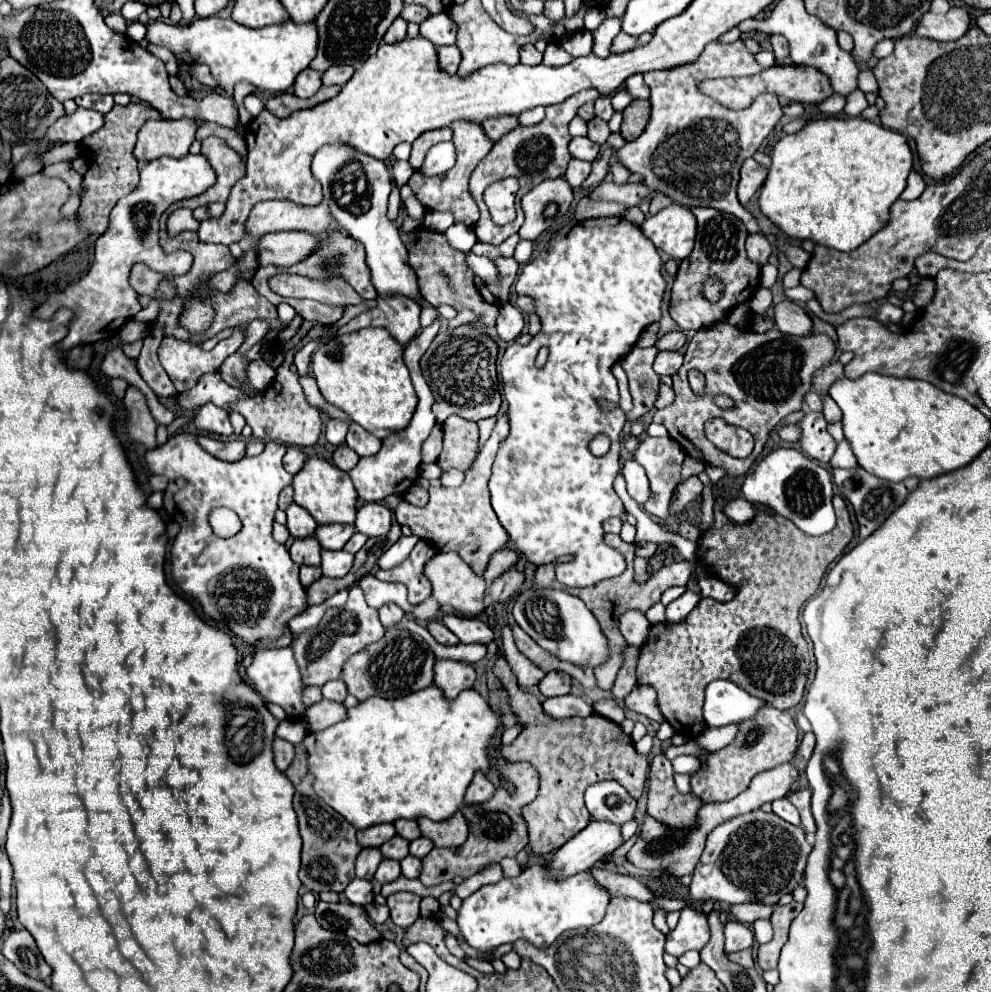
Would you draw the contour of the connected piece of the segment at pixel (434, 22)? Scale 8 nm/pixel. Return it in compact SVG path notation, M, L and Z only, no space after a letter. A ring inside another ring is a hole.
M439 12L421 22L421 36L431 40L435 46L455 44L457 24L451 20L447 12Z

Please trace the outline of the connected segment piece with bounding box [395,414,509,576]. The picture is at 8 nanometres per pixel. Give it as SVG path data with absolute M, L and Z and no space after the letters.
M503 414L503 416L499 416L491 438L483 444L473 468L465 472L465 480L459 488L429 488L427 506L417 508L417 506L411 506L403 498L395 508L395 518L401 526L409 526L415 536L427 540L429 544L435 544L435 548L439 548L441 552L457 552L477 576L483 576L489 556L495 550L501 550L503 546L507 546L507 542L509 542L505 528L499 524L499 520L491 508L491 502L489 502L491 496L489 496L489 488L487 488L493 458L497 454L499 442L507 434L509 434L509 420L507 420L507 414Z

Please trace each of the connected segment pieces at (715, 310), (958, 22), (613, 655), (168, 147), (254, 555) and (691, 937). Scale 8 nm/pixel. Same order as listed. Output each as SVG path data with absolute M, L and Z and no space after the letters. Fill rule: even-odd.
M691 208L691 212L697 218L697 240L695 250L691 256L687 256L677 272L675 284L671 288L671 306L669 314L677 322L677 326L687 330L701 330L717 320L723 320L727 310L747 302L759 288L759 266L751 260L747 260L745 252L745 240L747 230L739 218L733 214L725 214L715 208ZM707 278L717 278L723 284L723 292L719 302L709 302L703 296L703 282Z
M951 8L945 14L927 12L921 16L915 34L937 40L937 42L953 42L967 32L969 20L971 18L965 8Z
M605 534L605 544L609 544L611 548L615 548L617 552L623 552L625 560L627 560L627 570L617 576L617 578L607 578L607 580L601 580L593 586L587 586L587 588L569 588L569 586L563 586L557 582L555 578L555 566L559 562L551 562L551 564L543 564L537 568L537 574L535 574L535 584L537 586L551 586L551 588L561 588L561 590L567 590L569 594L573 596L579 596L587 608L593 612L593 616L597 618L599 626L601 626L601 632L605 634L607 642L609 642L609 658L607 662L603 662L601 666L595 668L595 678L597 678L597 686L601 690L611 690L613 682L615 682L615 676L617 676L617 670L621 668L623 664L623 648L627 646L621 632L619 632L619 616L615 612L625 612L629 608L639 608L641 612L645 612L651 604L659 602L661 600L661 594L671 588L671 586L685 586L687 584L687 578L695 572L695 562L673 562L669 566L663 566L655 576L651 576L645 584L635 584L633 580L633 558L635 558L635 546L633 544L625 544L619 534Z
M191 118L147 120L139 130L135 158L139 162L161 156L181 158L189 152L189 146L195 140L195 130L197 124Z
M181 432L171 436L163 446L157 446L147 452L147 468L151 474L161 474L171 478L169 490L165 492L165 512L181 522L181 532L177 534L171 546L171 564L173 564L173 580L179 584L183 592L197 598L203 606L203 612L217 620L219 624L227 626L233 634L243 638L245 644L255 646L261 638L277 640L283 634L285 624L297 616L299 612L307 610L307 596L303 596L303 588L299 582L299 566L291 560L287 548L277 544L271 536L271 526L277 510L277 496L279 492L291 484L291 474L283 468L283 454L285 446L277 442L269 442L263 454L255 458L243 458L237 462L223 462L209 452L205 452L195 434ZM175 478L185 478L185 486L177 486ZM225 506L239 514L243 528L233 538L219 538L213 534L207 516L213 508Z
M683 908L675 930L667 934L665 950L673 956L681 956L687 950L701 950L709 940L709 924L703 912Z

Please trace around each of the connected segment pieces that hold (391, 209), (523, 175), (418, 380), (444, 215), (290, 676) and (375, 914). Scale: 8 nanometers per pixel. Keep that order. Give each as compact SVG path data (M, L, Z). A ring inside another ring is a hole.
M395 184L392 186L391 194L388 200L388 212L387 216L390 220L395 220L398 217L399 210L401 207L400 190Z
M591 88L587 92L577 92L575 96L571 96L571 100L565 100L561 104L553 104L553 106L547 106L547 114L545 118L535 124L535 126L517 126L515 130L507 132L501 140L495 142L495 146L491 148L491 152L477 164L475 172L471 174L471 194L475 196L475 202L479 204L479 210L481 210L481 218L479 222L475 224L475 234L477 234L477 240L481 242L487 242L487 244L501 244L505 238L509 238L511 234L519 232L521 224L523 224L523 212L521 208L517 208L517 220L511 222L511 224L505 224L505 226L497 226L493 224L491 216L489 216L489 210L483 202L483 190L497 182L497 180L503 180L503 178L509 178L509 176L517 176L519 182L521 182L521 196L525 196L535 184L547 180L547 178L559 178L565 174L567 170L567 164L571 160L571 154L569 154L569 142L571 142L571 134L567 130L569 122L573 120L573 116L577 114L579 106L583 106L585 102L589 100L597 100L599 98L599 92L591 92Z
M435 320L431 326L427 328L421 328L419 334L405 346L403 350L403 360L405 360L405 366L409 368L411 372L411 380L413 380L413 386L415 386L415 392L417 392L417 398L419 398L419 404L417 404L417 410L411 418L411 424L403 430L403 432L397 432L393 436L389 436L387 440L383 440L383 446L381 446L381 452L375 454L375 456L369 456L369 458L361 458L359 464L349 472L353 484L355 484L355 490L357 490L357 496L363 500L363 502L381 502L385 500L387 496L391 494L397 494L397 496L403 496L417 480L419 476L419 464L421 464L421 444L425 442L425 438L431 434L433 426L437 424L435 422L435 416L431 412L431 406L433 406L433 396L431 396L431 390L421 374L421 368L419 368L419 358L423 356L423 352L429 348L429 344L433 342L433 338L437 336L439 332L439 326L441 322Z
M427 212L425 214L425 222L423 226L429 228L429 230L435 230L435 232L445 232L449 224L453 224L455 218L453 218L453 212Z
M291 646L285 648L263 648L253 656L251 666L247 668L247 678L251 682L251 686L265 696L267 702L279 704L287 716L291 720L301 720L305 714L305 706L301 702L301 694L303 694L303 684L301 684L301 676L299 676L299 668L295 664Z
M367 906L365 908L369 912L369 918L375 922L375 924L383 924L387 918L389 918L389 908L387 906Z

